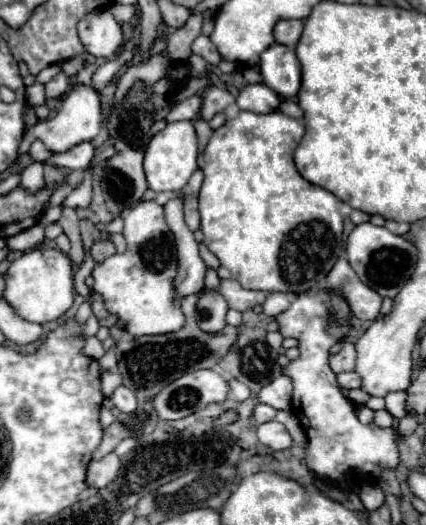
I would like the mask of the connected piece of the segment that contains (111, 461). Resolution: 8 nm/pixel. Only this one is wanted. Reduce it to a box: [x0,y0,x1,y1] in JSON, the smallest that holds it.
[87,452,121,488]

